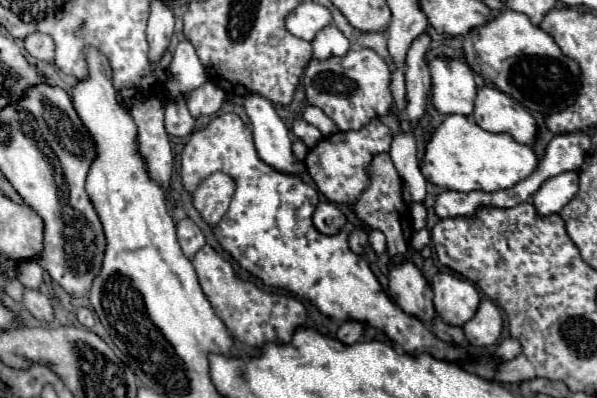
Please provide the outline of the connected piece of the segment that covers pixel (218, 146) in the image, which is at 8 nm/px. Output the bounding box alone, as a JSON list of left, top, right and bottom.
[182,113,472,363]

